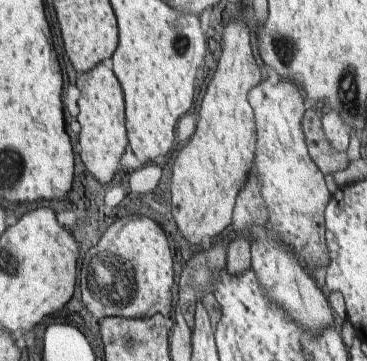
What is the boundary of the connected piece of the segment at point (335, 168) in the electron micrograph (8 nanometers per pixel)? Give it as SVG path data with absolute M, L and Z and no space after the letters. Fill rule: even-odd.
M316 108L305 111L304 118L301 120L301 128L307 141L309 156L325 176L334 175L349 166L347 152L333 150L331 142L327 140Z

